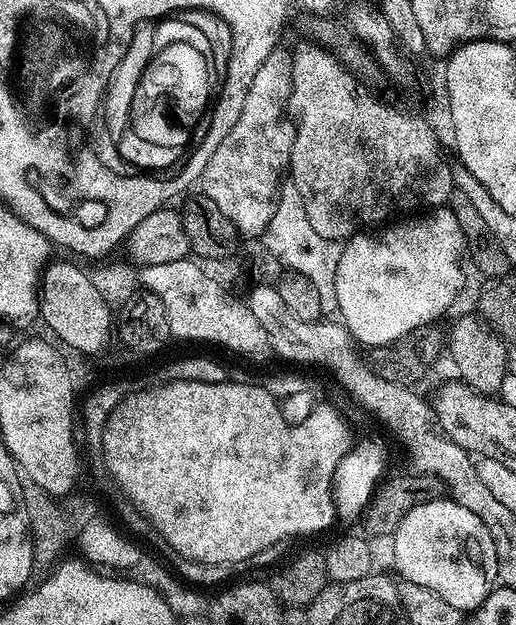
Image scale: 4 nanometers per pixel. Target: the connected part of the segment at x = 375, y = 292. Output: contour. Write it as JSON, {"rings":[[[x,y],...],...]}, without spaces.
{"rings":[[[438,207],[393,224],[382,228],[380,232],[356,233],[341,246],[339,267],[335,271],[337,313],[353,340],[362,346],[390,345],[395,339],[436,322],[440,313],[448,311],[449,304],[456,299],[457,288],[461,285],[460,259],[463,259],[465,240],[459,231],[458,220],[450,209]]]}

